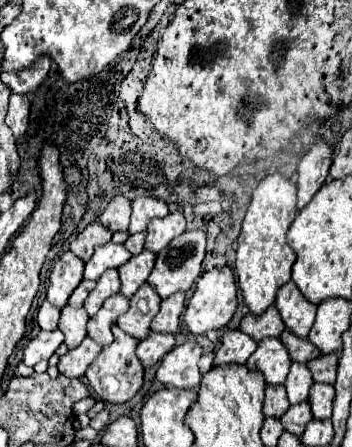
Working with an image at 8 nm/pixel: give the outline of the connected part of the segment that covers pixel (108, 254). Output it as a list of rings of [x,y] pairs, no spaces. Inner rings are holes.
[[[107,242],[103,246],[97,246],[95,252],[93,252],[93,256],[91,256],[91,262],[85,264],[83,278],[85,280],[97,280],[105,270],[119,268],[129,258],[131,258],[131,254],[129,254],[129,250],[125,250],[123,244]]]

